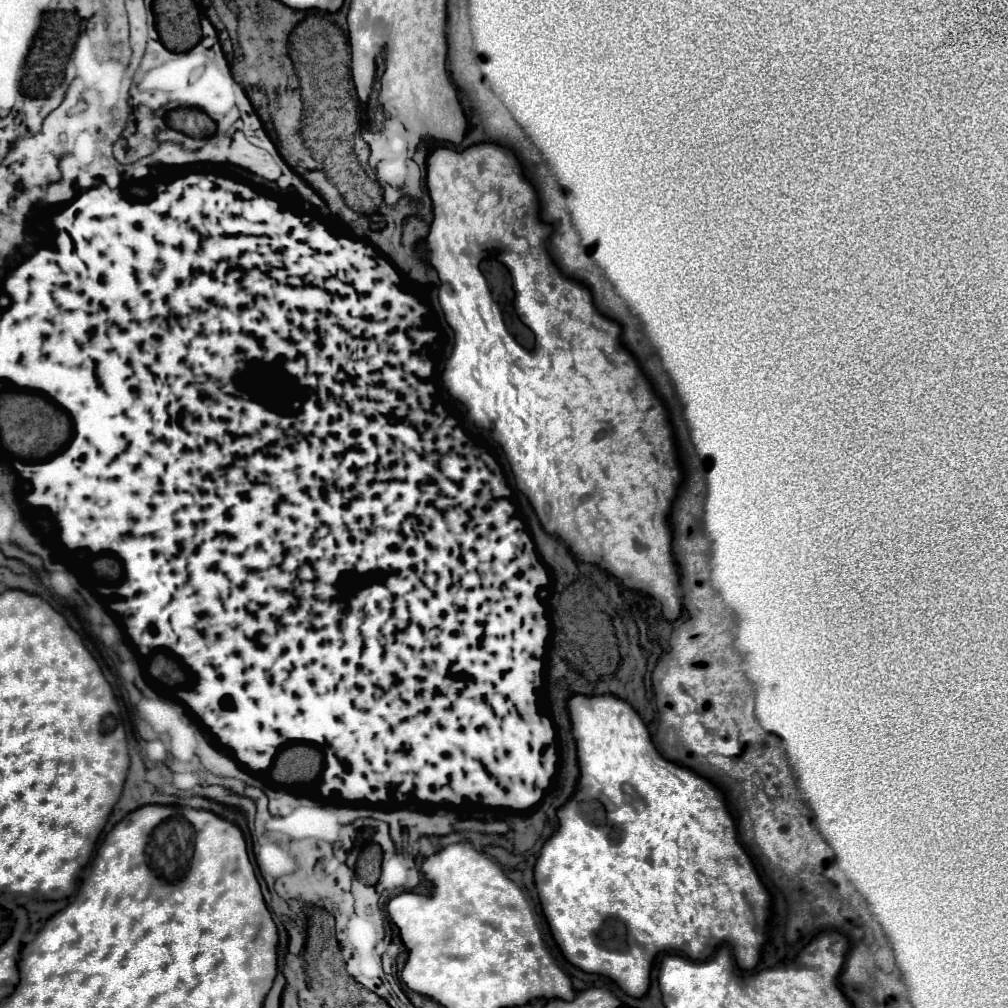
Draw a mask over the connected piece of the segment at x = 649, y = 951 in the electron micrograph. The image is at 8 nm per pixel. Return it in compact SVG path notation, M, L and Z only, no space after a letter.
M574 695L568 701L568 709L570 709L570 719L572 719L572 733L574 733L574 739L578 745L578 761L580 761L580 771L582 771L580 785L578 785L576 795L570 799L570 803L558 811L560 829L556 831L556 835L552 835L546 841L546 845L542 847L540 857L536 861L536 867L534 867L542 911L548 919L552 937L558 943L564 957L568 957L568 961L572 965L580 967L586 973L600 973L600 975L610 977L630 997L644 997L648 993L651 984L650 974L655 958L657 956L662 957L662 955L658 955L660 953L663 953L664 956L664 952L677 952L691 960L704 961L715 954L714 952L718 949L717 946L727 943L732 945L732 949L734 949L734 957L736 957L738 967L744 971L752 971L762 959L760 949L766 942L770 895L762 887L762 883L760 883L760 879L752 867L750 857L746 855L746 851L742 849L742 845L736 839L734 819L726 809L722 793L710 781L696 775L694 771L664 759L656 751L644 721L632 709L632 705L628 705L626 701L616 699L614 695L596 695L596 697Z

